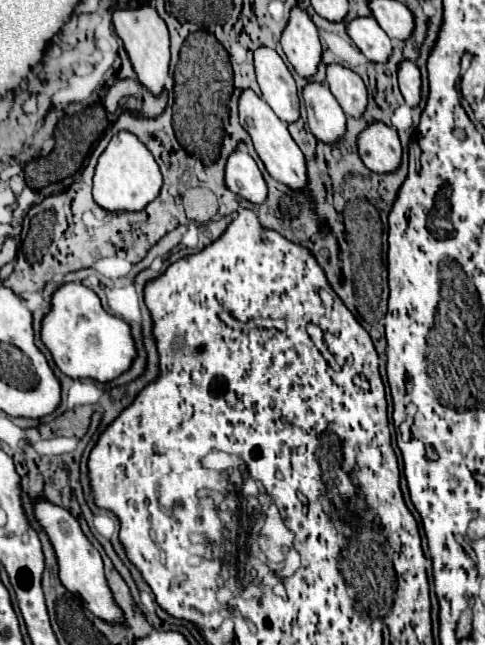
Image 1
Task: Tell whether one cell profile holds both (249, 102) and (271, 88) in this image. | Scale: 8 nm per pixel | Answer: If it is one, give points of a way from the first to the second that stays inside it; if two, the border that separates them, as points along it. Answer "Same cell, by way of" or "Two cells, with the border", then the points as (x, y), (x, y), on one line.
Two cells, with the border (261, 97), (276, 113), (276, 116), (288, 124)

